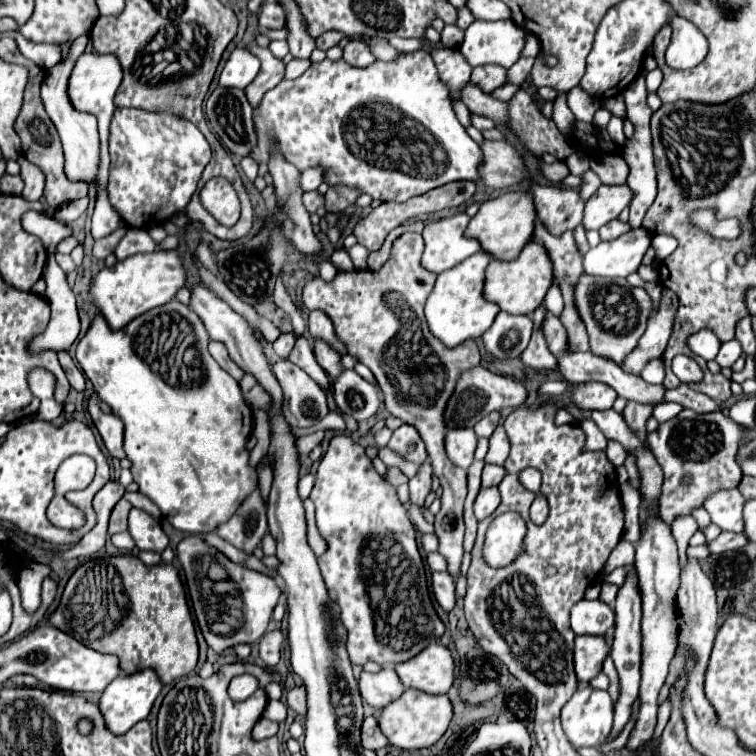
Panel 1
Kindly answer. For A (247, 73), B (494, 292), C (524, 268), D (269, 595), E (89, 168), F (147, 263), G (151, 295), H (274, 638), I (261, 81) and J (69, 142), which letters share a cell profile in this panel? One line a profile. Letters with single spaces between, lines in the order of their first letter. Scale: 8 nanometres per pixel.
A
B C
D
E J
F G
H
I

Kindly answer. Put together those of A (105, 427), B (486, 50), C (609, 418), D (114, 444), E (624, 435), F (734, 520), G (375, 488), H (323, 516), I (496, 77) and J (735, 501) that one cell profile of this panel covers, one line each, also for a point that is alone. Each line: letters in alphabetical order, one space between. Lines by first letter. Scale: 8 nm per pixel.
A D
B
C E
F J
G H
I

